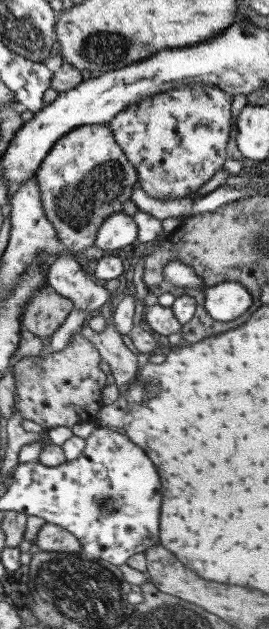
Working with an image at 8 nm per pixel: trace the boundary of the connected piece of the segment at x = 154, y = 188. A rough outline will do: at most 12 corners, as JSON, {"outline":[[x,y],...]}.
{"outline":[[185,83],[109,122],[139,187],[195,194],[227,159],[233,96]]}

